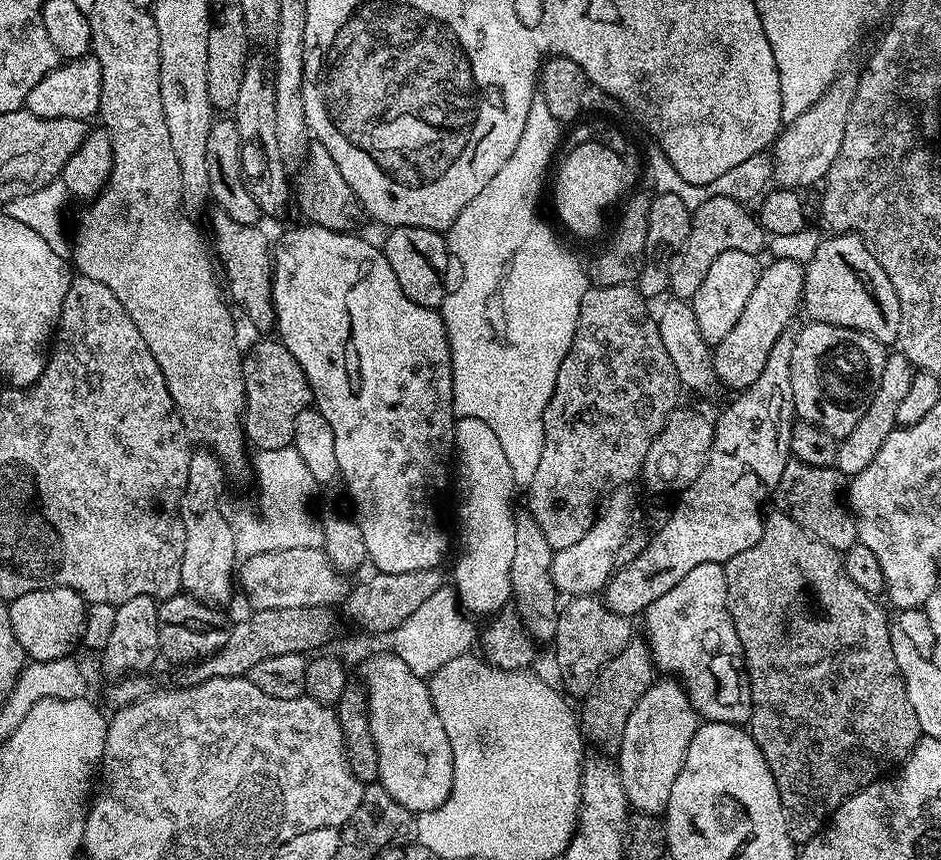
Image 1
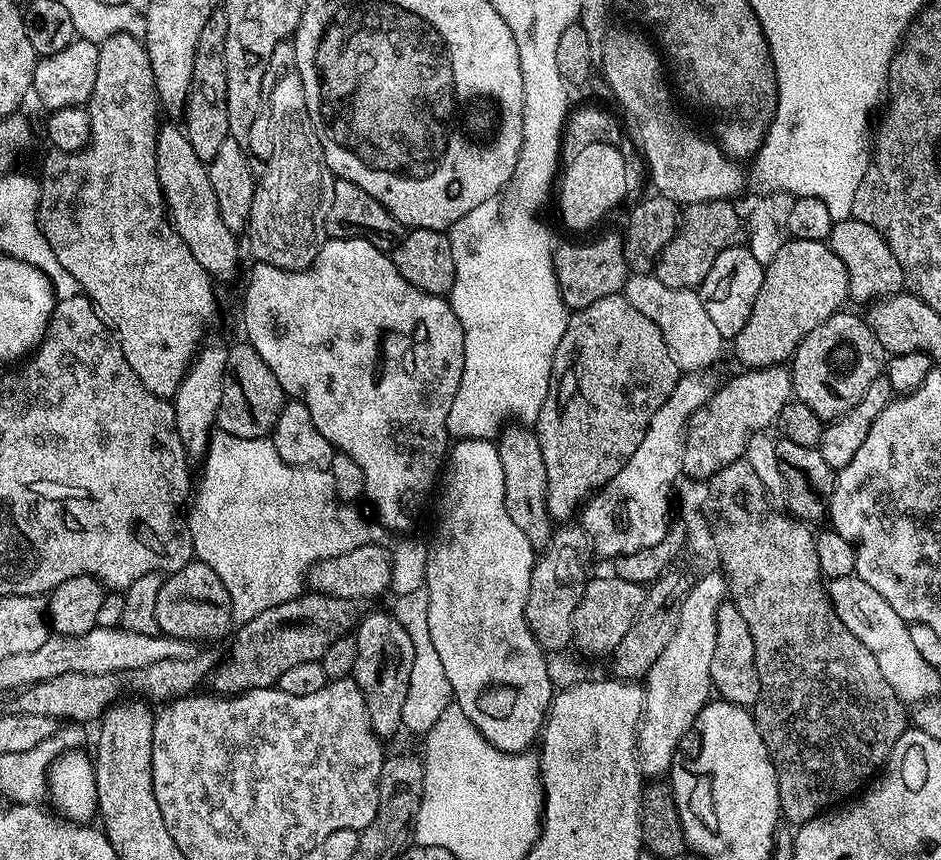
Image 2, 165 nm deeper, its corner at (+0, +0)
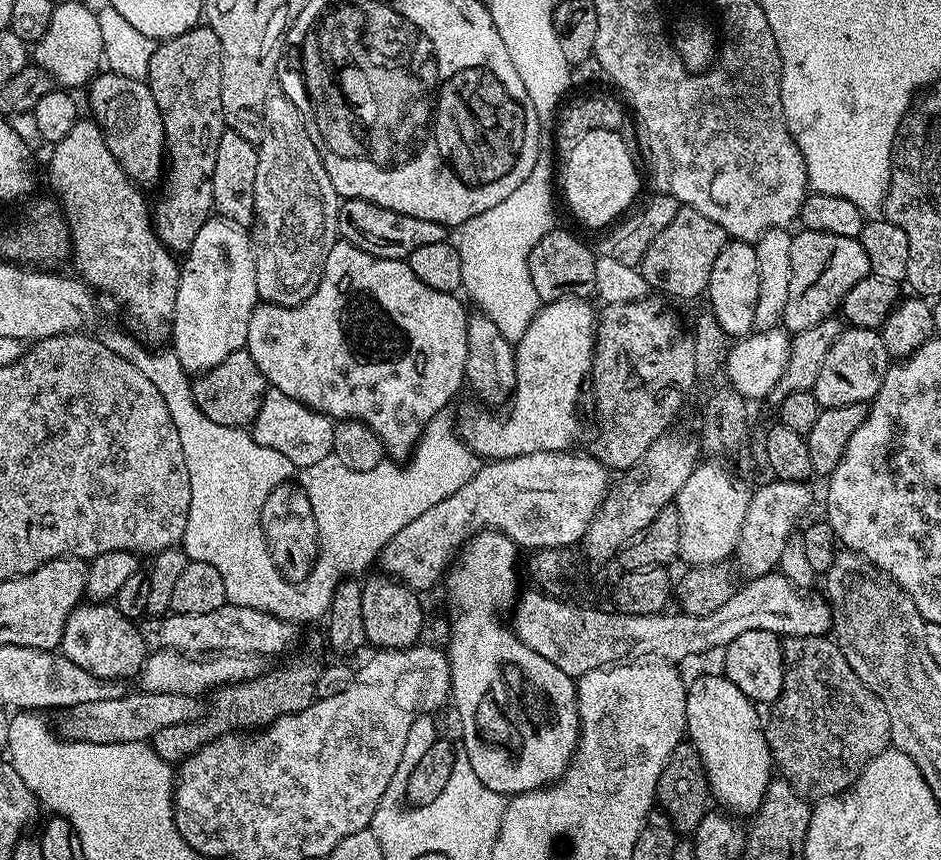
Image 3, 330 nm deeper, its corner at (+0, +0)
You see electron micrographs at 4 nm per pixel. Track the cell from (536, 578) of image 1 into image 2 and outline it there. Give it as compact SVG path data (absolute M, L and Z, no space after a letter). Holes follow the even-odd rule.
M505 427L498 437L506 510L510 518L514 518L514 526L518 526L522 534L526 534L533 549L543 550L552 540L554 521L548 512L548 483L546 482L546 462L542 458L542 446L538 446L538 438L531 427L511 427Z

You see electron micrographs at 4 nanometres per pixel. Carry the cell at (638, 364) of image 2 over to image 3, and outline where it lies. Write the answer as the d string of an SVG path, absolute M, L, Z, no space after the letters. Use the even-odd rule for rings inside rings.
M645 298L630 302L618 302L617 304L604 304L598 312L598 323L596 325L596 349L592 355L592 375L590 377L590 396L596 399L596 416L600 419L600 433L596 436L596 441L592 444L591 455L600 461L605 468L609 470L627 470L630 466L634 466L634 462L638 462L638 458L642 458L642 454L646 454L646 450L650 450L650 446L659 436L663 436L665 432L673 427L672 424L676 420L676 415L680 412L680 407L684 404L684 392L688 392L698 383L698 377L695 372L694 362L694 340L691 335L676 325L676 316L663 304L665 301L652 300L653 298Z

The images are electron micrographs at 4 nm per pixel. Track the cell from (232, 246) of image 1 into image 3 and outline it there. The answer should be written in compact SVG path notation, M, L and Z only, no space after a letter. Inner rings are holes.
M104 70L92 77L87 92L91 115L103 130L106 146L122 170L140 186L154 183L160 175L161 179L166 172L164 127L158 102L154 102L154 94L147 83Z

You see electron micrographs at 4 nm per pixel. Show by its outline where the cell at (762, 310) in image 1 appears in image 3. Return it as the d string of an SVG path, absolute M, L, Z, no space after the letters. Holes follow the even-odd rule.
M800 230L792 237L790 246L790 294L786 298L786 308L782 324L789 333L810 330L810 326L818 326L818 322L831 320L843 305L846 294L850 294L850 286L862 282L862 278L870 275L872 267L866 250L862 250L857 238L842 238L842 234L822 234Z

